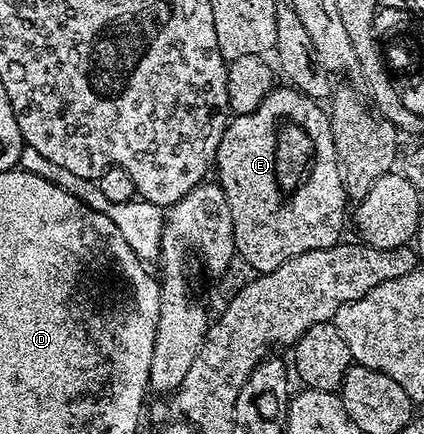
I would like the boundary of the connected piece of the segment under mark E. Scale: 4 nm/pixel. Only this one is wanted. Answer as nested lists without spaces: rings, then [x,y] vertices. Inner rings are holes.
[[[290,85],[276,86],[269,94],[257,105],[255,111],[250,111],[244,115],[235,115],[228,122],[225,133],[221,137],[221,145],[219,152],[215,155],[215,163],[217,171],[219,167],[219,176],[217,182],[223,188],[225,197],[229,201],[229,213],[233,217],[233,233],[235,234],[235,250],[238,258],[244,259],[249,266],[252,267],[252,272],[262,273],[277,269],[277,265],[281,265],[285,261],[289,261],[293,257],[297,257],[306,251],[313,249],[325,249],[331,247],[334,243],[340,242],[343,231],[343,214],[348,214],[349,200],[343,182],[341,181],[341,173],[337,165],[337,153],[333,149],[333,133],[331,132],[331,120],[328,112],[323,111],[316,100],[311,99],[307,95],[302,95],[301,92],[295,90]]]

